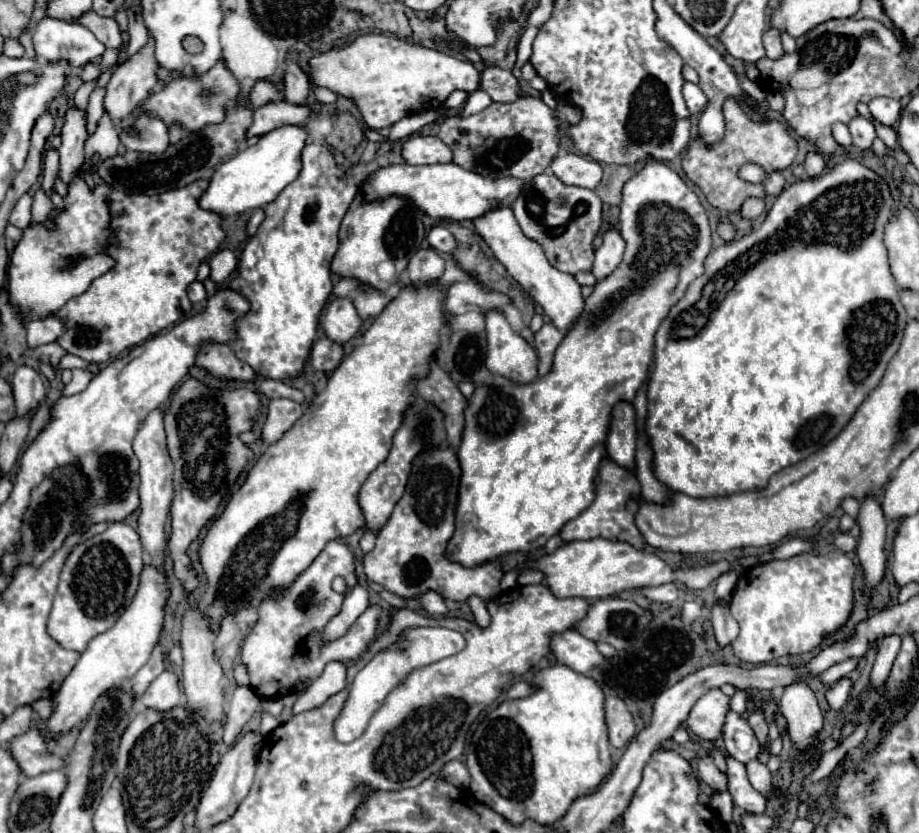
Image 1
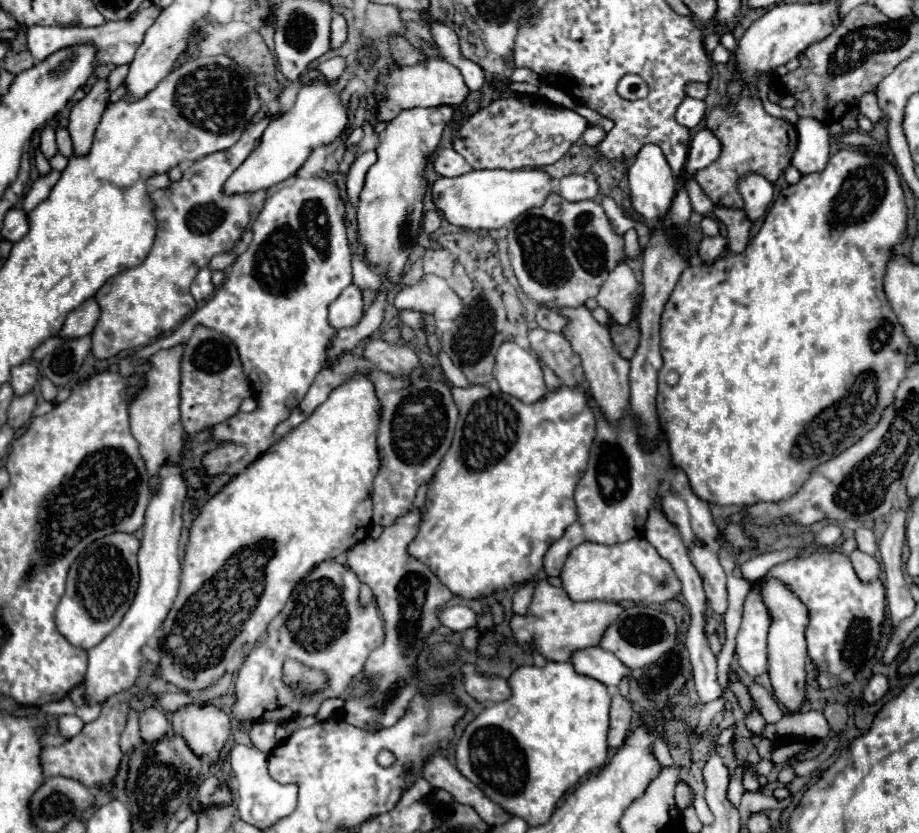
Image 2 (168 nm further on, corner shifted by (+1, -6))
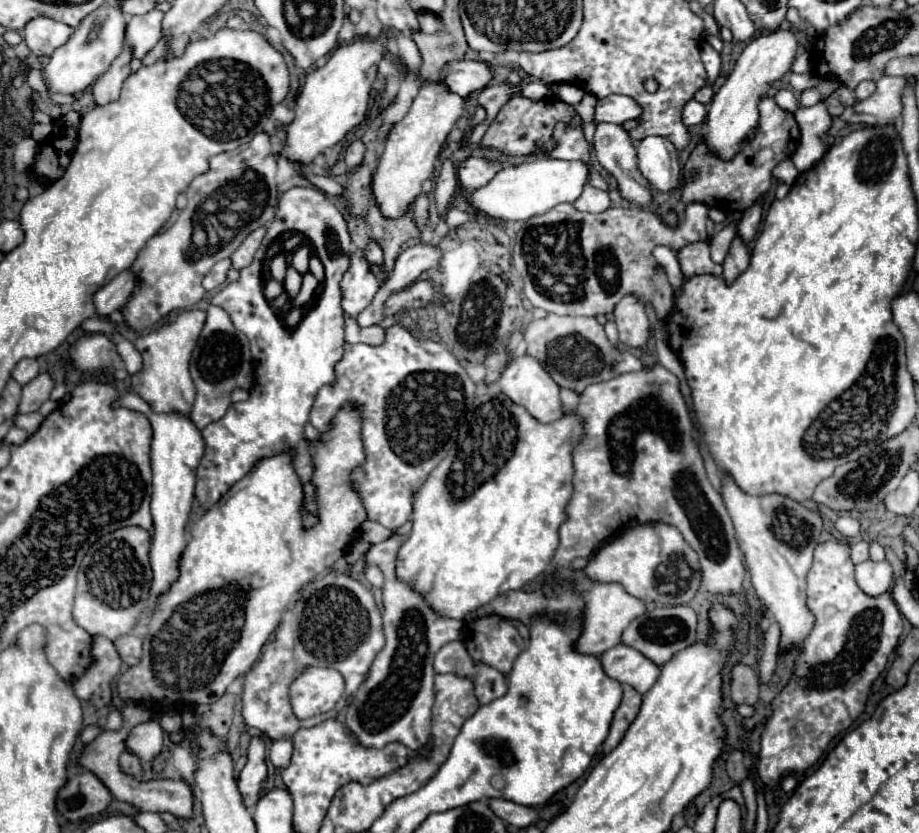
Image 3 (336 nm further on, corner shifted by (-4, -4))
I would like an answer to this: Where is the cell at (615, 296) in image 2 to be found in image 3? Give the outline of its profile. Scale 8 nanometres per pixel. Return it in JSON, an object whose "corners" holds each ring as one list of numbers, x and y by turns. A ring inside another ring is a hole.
{"corners":[[626,294,626,298,614,306,614,322,618,326,620,344,634,348,644,348,648,344,650,320,636,294]]}

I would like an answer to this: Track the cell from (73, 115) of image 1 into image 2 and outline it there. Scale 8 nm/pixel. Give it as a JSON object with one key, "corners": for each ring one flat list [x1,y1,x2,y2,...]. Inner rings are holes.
{"corners":[[99,78,91,86,91,90,85,94,85,98,71,108,67,128,69,128,71,138,73,138,73,152,75,154,89,152,95,128,97,128,97,124,107,108,109,96,111,96,111,92,109,92,107,78]]}

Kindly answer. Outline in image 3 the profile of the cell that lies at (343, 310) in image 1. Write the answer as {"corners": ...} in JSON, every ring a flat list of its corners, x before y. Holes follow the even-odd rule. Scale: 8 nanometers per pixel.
{"corners":[[362,250,350,254,350,270,342,278,342,310,346,316,358,316,378,292,378,280,368,270,368,262]]}

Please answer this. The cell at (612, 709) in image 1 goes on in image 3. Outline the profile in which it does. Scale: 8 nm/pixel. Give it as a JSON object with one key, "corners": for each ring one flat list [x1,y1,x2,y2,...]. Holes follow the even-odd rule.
{"corners":[[624,684,622,688,624,688,622,702,620,702,618,710,614,712,614,720,612,720,612,726,610,726,610,734,608,734,608,738,604,740,604,744,602,744,604,754,608,754,614,746,618,746,618,742,620,742,622,736,626,734,628,726,634,722,638,710,640,710,640,704,642,704,642,696,640,696,632,686]]}

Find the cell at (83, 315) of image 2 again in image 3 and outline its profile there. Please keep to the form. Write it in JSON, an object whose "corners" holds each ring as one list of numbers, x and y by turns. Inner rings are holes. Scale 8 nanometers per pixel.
{"corners":[[124,270,122,274,118,274,112,282,108,282,106,286,102,286,94,294,96,312,100,316,108,316,114,310,120,310,124,306,124,302,128,300,132,288,134,288,134,276,132,276,130,270]]}

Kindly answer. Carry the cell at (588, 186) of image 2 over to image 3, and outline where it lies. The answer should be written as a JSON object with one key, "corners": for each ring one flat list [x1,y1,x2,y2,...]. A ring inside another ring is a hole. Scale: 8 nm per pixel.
{"corners":[[586,184,580,198,574,202,574,206,582,212,604,212,610,206,610,198,608,192]]}

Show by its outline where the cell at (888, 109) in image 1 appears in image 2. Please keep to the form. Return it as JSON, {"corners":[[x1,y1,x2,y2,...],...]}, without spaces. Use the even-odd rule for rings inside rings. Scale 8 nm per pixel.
{"corners":[[867,92,861,96,861,100,857,102,859,112,863,112,871,122,879,122,881,120,881,108,877,108,877,98,873,92]]}

